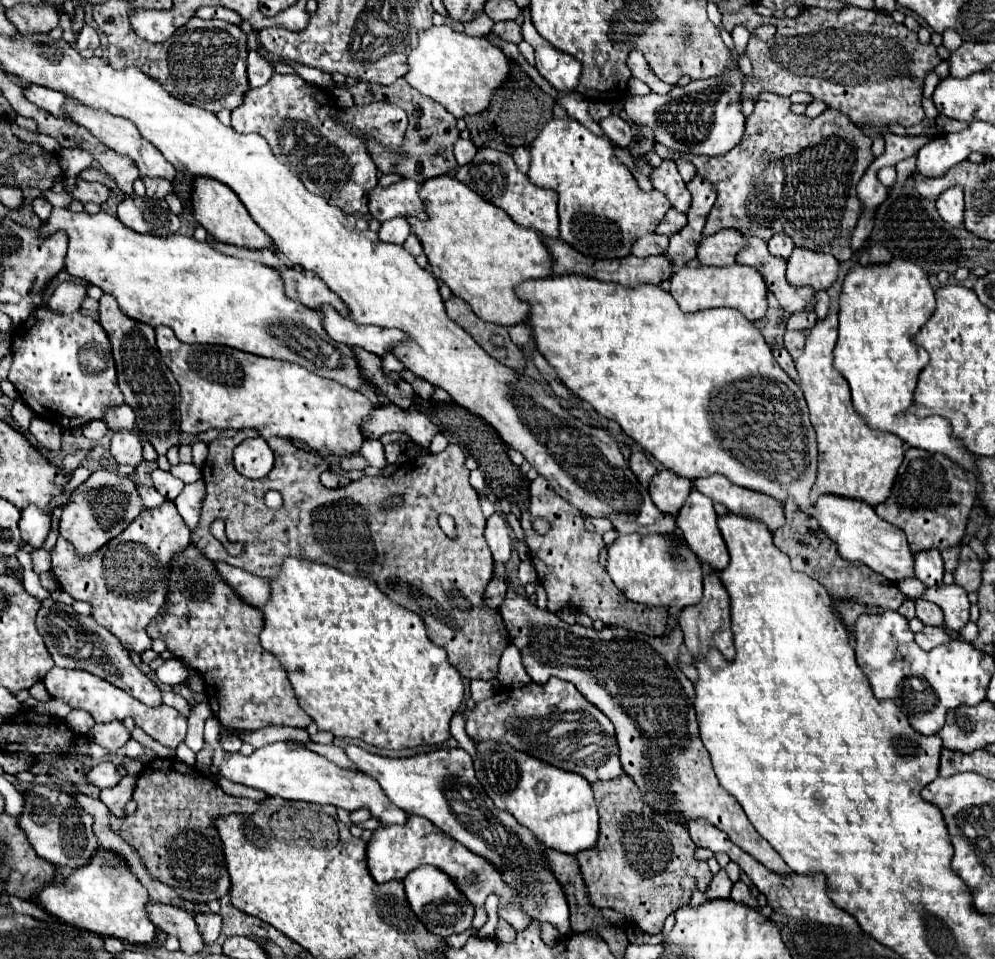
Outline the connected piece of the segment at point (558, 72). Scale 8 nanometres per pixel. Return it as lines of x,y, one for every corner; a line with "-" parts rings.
525,12
523,40
533,46
535,68
539,70
541,76
563,94
575,92
581,76
581,64
577,62
577,58
569,54
561,54
561,50
553,50
553,46
549,46
549,42
545,42
533,28
529,12

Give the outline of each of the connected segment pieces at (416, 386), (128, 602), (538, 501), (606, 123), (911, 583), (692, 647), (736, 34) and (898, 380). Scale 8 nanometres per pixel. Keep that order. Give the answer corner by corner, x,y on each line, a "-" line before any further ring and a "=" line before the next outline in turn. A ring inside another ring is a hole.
405,370
405,372
401,372
401,376
413,386
413,390
421,396
421,398
425,398
425,400
429,400
431,396
433,396
433,390
435,390
435,386
433,384
429,384
427,380
423,380
423,378
419,378
419,376
415,376
415,374
411,374
409,370
=
171,502
159,508
143,510
117,538
107,542
97,554
79,558
73,544
65,538
57,538
53,548
51,570
61,584
61,590
75,600
85,600
93,606
91,616
107,630
113,630
127,652
143,654
151,648
147,636
147,622
157,618
165,608
169,596
169,574
177,552
181,554
191,542
191,532
177,514
=
537,476
531,486
531,506
522,512
520,523
525,530
531,562
537,570
539,582
547,592
547,608
551,612
571,606
577,612
585,612
593,620
601,620
607,626
621,626
625,630
641,632
647,636
663,636
667,628
667,610
665,608
647,608
625,598
621,590
613,584
607,570
597,562
599,552
605,548
601,534
587,532
583,526
583,514
565,502
543,476
-
533,518
543,518
549,522
549,532
539,534
533,530
=
611,114
609,118
603,118
599,122
599,126
609,136
609,140
615,142
619,148
623,148
623,150
629,148
631,140
633,140
633,132
631,132
631,126
623,118
619,118
617,114
=
907,578
907,580
901,580
901,582
897,582
897,586
899,586
899,590
907,596
907,598
917,598
917,596
921,596
923,594
923,590
925,590
925,584
921,584
921,582
917,582
917,578
=
713,570
703,576
703,598
695,606
687,606
679,614
679,624
685,634
685,646
689,652
695,656
703,656
709,646
715,646
717,650
723,652
727,660
735,658
735,648
733,648
733,630
731,630
731,616
729,616
729,596
719,580
719,572
=
737,26
733,32
731,32
731,36
733,36
733,40
735,40
735,46
737,46
737,52
741,52
741,50
745,50
745,46
747,46
747,40
749,40
749,30
745,28
745,26
=
895,258
885,266
857,266
853,268
843,282
843,292
839,300
839,340
835,344
835,368
847,378
853,396
853,408
857,414
871,426
881,428
885,432
893,432
905,444
937,454
945,454
953,458
961,468
979,476
975,466
975,456
963,446
959,438
955,438
953,428
949,426
947,418
929,416
917,418
915,414
905,414
905,406
911,406
913,388
916,387
921,368
927,366
929,354
915,342
915,334
933,314
935,310
935,296
933,288
927,280
927,274
915,266
913,262

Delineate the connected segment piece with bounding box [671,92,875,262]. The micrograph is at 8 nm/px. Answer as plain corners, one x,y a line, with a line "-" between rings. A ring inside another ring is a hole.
765,92
753,114
747,118
741,142
727,154
707,158
695,154
671,156
673,162
689,160
697,168
697,176
717,186
717,200
707,216
703,236
711,236
723,228
735,228
769,240
775,232
785,230
795,246
833,254
839,262
847,262
853,252
849,248
851,232
863,212
857,198
857,184
873,162
871,138
861,128
853,126
839,110
825,110
817,118
791,112
789,98
-
847,154
847,174
845,174
-
785,158
789,182
789,218
785,194
-
837,196
837,208
835,208

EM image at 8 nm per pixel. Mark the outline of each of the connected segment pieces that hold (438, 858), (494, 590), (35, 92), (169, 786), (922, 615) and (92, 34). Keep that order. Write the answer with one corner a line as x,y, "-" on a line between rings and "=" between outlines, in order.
409,816
405,824
397,826
379,826
367,846
367,866
369,872
373,876
375,882
383,884
387,880
403,880
411,870
415,870
417,866
423,864
431,864
439,870
443,870
453,884
461,890
461,894
465,894
465,898
473,904
473,908
485,908
485,900
489,894
497,894
499,898
505,900
505,906
497,908
497,914
501,920
509,922
517,932
525,930
531,924
531,916
523,910
521,904
521,894
517,894
517,890
513,890
505,880
501,870
497,870
493,864
489,864
489,860
481,858
479,854
473,854
471,850
467,850
465,846
461,846
461,842
457,842
455,838
449,838
443,830
437,830
427,818
421,816
=
499,574
489,582
487,590
485,590
485,602
487,606
493,606
493,608
499,608
501,602
505,600
505,594
507,594
507,582
505,578
501,578
=
27,86
25,88
25,98
29,102
33,102
35,106
39,106
41,110
53,114
55,118
61,118
65,122
73,122
67,114
65,114
65,94
43,88
43,86
=
155,758
149,764
145,764
143,772
137,778
137,784
133,790
133,800
137,802
137,810
125,818
117,818
115,814
111,814
109,826
113,826
113,832
137,850
147,872
155,880
173,886
187,900
205,904
207,900
223,898
229,892
229,874
225,868
223,846
221,846
219,834
213,826
213,818
237,814
237,812
253,814
259,808
257,802
249,800
249,798
235,798
235,796
225,794
219,788
219,784
215,784
213,780
203,776
197,768
187,766
177,758
=
915,600
915,606
917,606
917,618
923,622
923,624
931,624
931,626
943,626
943,612
937,604
933,602
927,602
927,600
=
85,24
85,26
83,26
83,30
77,34
75,48
77,48
77,50
85,50
85,48
95,50
97,46
99,46
99,34
97,34
97,30

